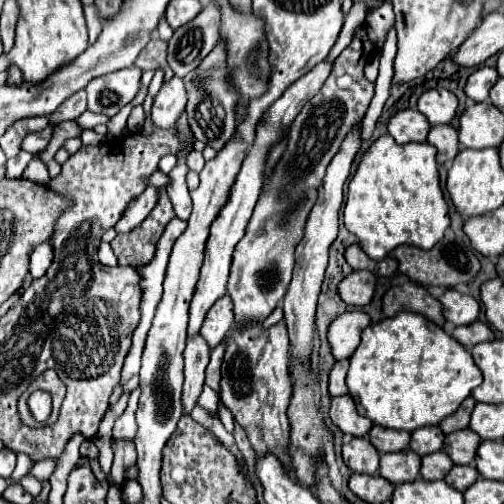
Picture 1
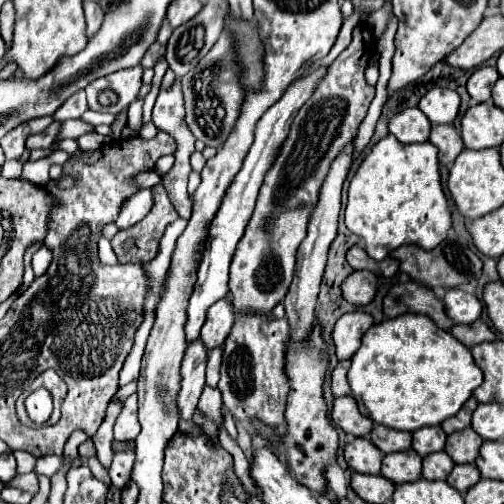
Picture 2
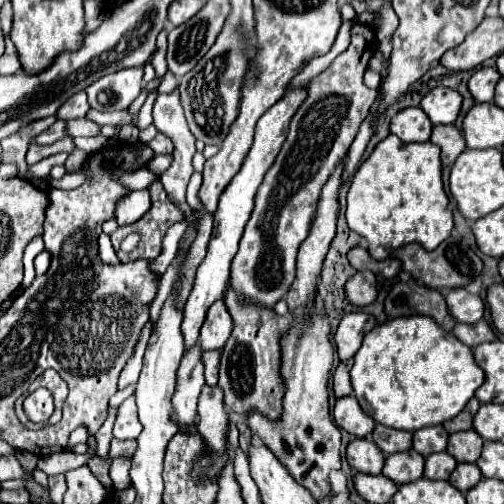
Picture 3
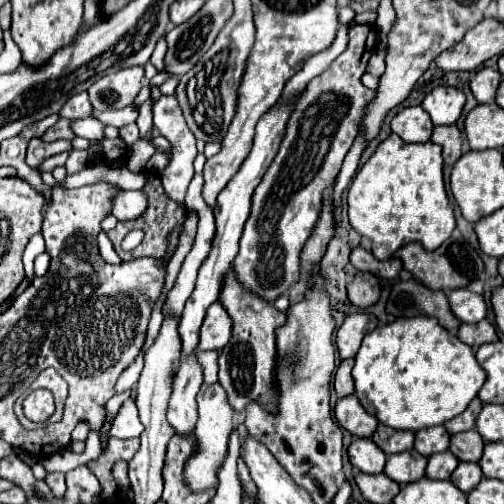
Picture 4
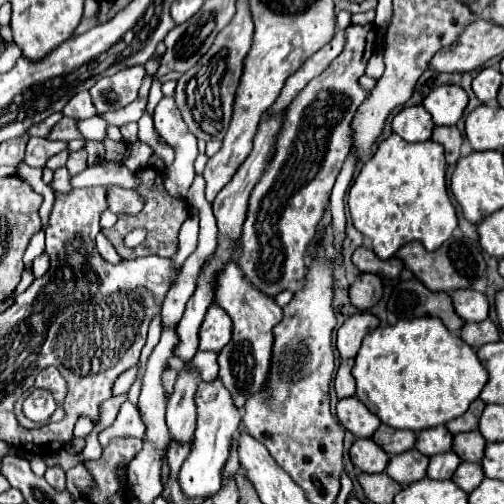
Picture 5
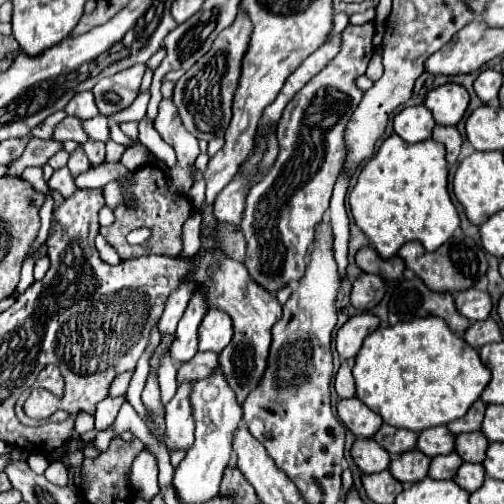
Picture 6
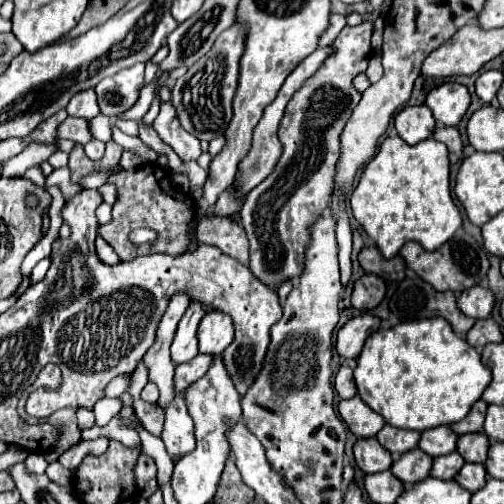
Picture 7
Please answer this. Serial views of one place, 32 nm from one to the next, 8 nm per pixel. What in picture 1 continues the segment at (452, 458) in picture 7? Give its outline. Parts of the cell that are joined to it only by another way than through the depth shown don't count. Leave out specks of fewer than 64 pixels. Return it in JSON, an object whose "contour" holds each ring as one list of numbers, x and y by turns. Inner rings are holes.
{"contour":[[432,452,426,454,422,458,422,468,420,468,420,476,424,480,442,480,448,470,454,466,454,462,450,460,450,456,446,452]]}

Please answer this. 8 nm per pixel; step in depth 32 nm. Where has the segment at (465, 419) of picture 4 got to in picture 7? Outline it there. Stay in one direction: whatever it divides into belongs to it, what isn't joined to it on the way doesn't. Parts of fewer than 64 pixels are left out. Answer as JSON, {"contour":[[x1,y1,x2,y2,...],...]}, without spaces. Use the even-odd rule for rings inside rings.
{"contour":[[478,400,466,418,450,424,450,428,456,432,456,434,468,434,468,432,480,432,482,430,482,424,484,424,484,416,486,416,486,408,488,404,484,400]]}

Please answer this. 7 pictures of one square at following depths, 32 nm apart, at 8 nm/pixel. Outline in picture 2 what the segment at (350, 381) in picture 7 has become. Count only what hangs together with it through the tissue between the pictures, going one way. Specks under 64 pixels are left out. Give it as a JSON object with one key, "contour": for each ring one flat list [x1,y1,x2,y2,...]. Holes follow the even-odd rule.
{"contour":[[342,360,338,362,338,366,332,370,332,394,334,396,346,396,348,394,348,380,346,380,346,372,350,368,350,360]]}

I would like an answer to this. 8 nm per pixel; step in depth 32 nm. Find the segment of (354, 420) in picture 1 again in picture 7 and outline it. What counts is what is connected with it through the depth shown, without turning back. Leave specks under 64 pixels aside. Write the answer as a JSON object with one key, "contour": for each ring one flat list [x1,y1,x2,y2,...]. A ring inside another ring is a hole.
{"contour":[[360,396,340,400,338,412,340,418,348,424,350,432,358,438,372,438,384,426,384,420,380,420,380,416,376,416,376,412,372,412,372,408,360,400]]}

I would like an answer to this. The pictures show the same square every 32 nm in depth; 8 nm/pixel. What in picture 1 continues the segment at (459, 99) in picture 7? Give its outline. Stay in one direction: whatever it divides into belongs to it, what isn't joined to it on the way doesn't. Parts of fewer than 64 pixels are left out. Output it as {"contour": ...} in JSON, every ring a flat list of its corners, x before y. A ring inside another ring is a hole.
{"contour":[[436,88,436,90,424,92,418,98,416,110,422,112,432,126,438,126,438,124,450,124,450,120,456,114,456,106,458,106,458,100,450,90]]}

